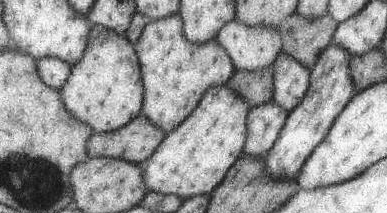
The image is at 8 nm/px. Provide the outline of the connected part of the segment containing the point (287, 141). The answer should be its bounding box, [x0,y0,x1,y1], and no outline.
[265,41,358,180]

